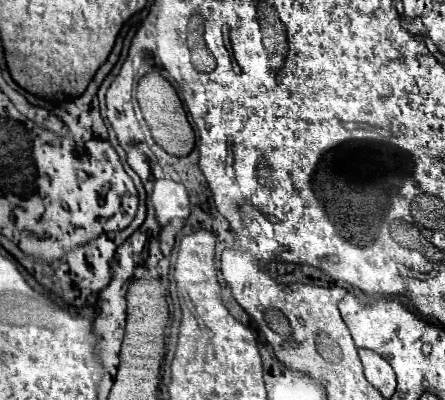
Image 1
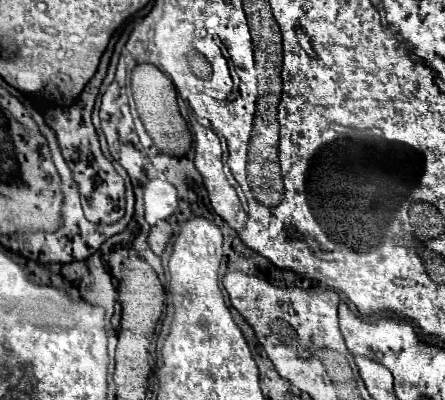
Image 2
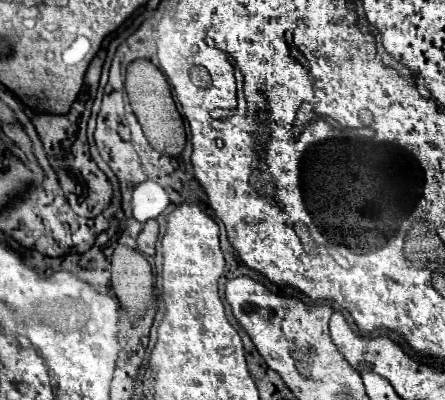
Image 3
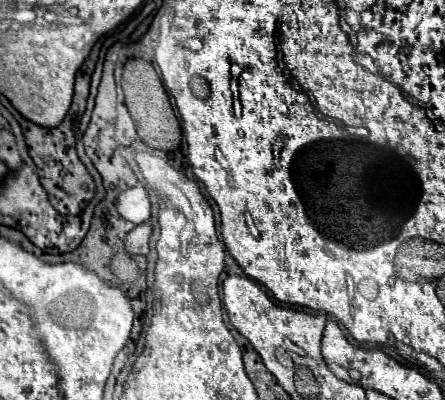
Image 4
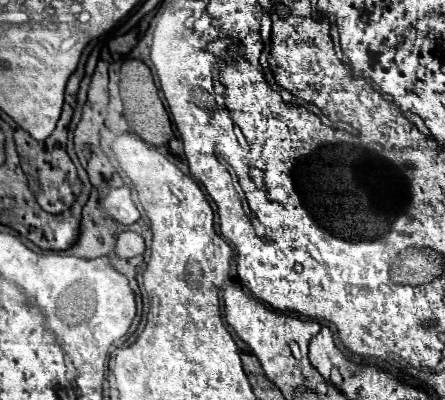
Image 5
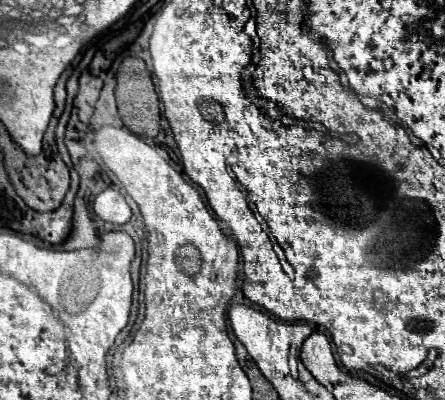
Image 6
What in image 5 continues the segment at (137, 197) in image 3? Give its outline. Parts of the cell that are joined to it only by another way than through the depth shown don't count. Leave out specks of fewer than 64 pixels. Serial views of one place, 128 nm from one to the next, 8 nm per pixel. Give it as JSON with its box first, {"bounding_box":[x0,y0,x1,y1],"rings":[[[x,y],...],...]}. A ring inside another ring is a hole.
{"bounding_box":[102,186,140,224],"rings":[[[126,186],[122,188],[114,188],[106,194],[106,198],[102,200],[102,208],[108,216],[112,216],[114,220],[118,220],[120,224],[134,224],[140,218],[140,212],[136,210],[130,190]]]}

